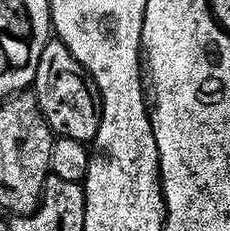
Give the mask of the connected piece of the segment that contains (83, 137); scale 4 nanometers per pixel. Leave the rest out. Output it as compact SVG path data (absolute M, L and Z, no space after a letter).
M52 37L40 53L40 65L36 65L36 77L32 92L38 98L37 110L48 121L50 130L58 137L72 137L76 141L89 144L96 137L102 120L102 98L98 95L96 85L90 80L80 61L68 53L68 45Z

